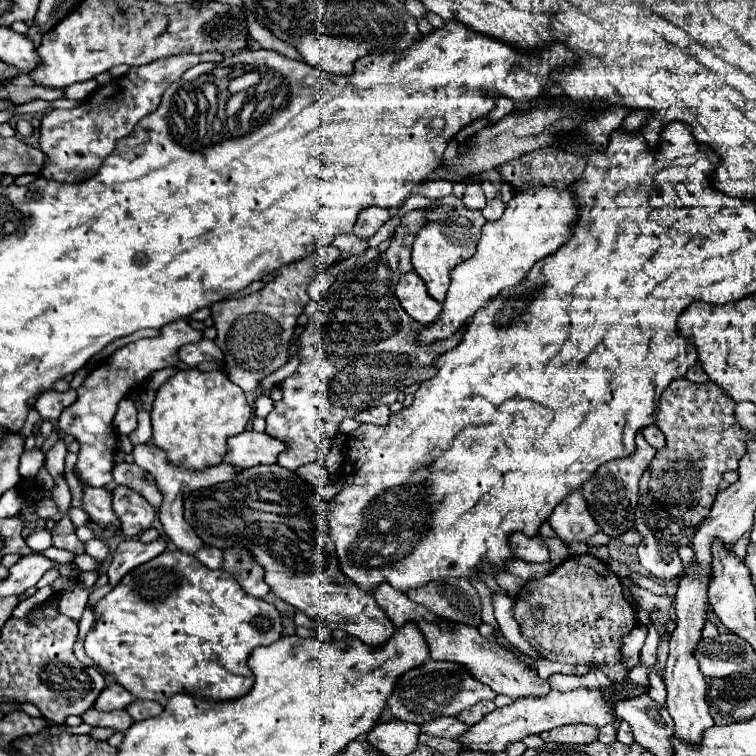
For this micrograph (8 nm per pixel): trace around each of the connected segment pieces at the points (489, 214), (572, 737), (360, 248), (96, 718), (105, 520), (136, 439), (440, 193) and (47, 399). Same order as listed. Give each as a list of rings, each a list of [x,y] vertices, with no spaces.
[[[493,198],[493,200],[489,200],[489,202],[487,202],[487,206],[483,208],[483,216],[485,216],[487,220],[497,220],[497,218],[501,218],[503,210],[505,210],[503,200]]]
[[[561,726],[549,732],[543,732],[541,738],[545,742],[557,742],[557,744],[591,744],[591,742],[597,742],[599,728],[597,726]]]
[[[341,234],[341,236],[337,236],[337,238],[333,240],[333,244],[335,244],[341,252],[349,252],[349,254],[363,254],[363,252],[369,248],[367,240],[361,240],[361,238],[357,238],[355,234]]]
[[[89,708],[89,712],[81,714],[81,720],[91,726],[107,726],[107,728],[115,728],[119,732],[125,732],[133,724],[133,718],[129,716],[127,710],[97,712],[95,708]]]
[[[83,486],[83,510],[89,514],[93,522],[101,526],[109,526],[109,524],[119,526],[119,520],[111,508],[111,492],[105,488]]]
[[[144,410],[138,411],[138,426],[134,432],[129,435],[133,446],[143,444],[152,439],[152,425],[150,413]]]
[[[435,178],[435,180],[427,180],[419,186],[419,194],[429,198],[429,200],[437,200],[437,198],[443,198],[443,196],[449,196],[451,194],[451,186],[453,182],[449,178]]]
[[[67,390],[67,392],[45,392],[37,402],[35,402],[35,410],[39,412],[41,420],[57,420],[61,416],[61,412],[71,406],[75,402],[77,394],[75,390]]]

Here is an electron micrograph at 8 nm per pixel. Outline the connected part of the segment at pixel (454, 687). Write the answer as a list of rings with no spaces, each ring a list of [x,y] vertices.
[[[427,660],[425,664],[405,672],[397,684],[395,690],[387,702],[393,716],[403,722],[423,724],[441,716],[457,716],[459,712],[475,706],[481,700],[495,700],[495,692],[481,684],[477,678],[469,674],[469,670],[455,662],[435,662]]]

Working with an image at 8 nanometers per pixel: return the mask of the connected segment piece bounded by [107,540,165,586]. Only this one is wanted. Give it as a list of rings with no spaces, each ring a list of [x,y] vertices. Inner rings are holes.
[[[121,540],[113,554],[113,562],[107,570],[109,584],[117,586],[127,572],[131,572],[133,568],[141,566],[143,562],[159,556],[163,550],[165,550],[163,540],[153,540],[149,544],[143,544],[139,540]]]

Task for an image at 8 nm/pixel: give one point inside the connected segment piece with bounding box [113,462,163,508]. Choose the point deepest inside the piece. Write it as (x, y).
(131, 475)

